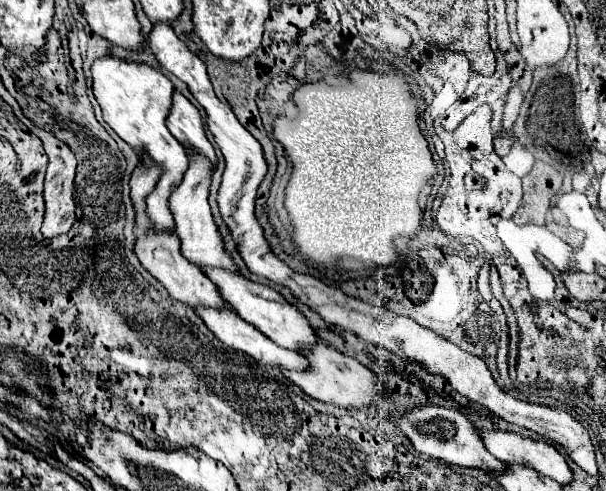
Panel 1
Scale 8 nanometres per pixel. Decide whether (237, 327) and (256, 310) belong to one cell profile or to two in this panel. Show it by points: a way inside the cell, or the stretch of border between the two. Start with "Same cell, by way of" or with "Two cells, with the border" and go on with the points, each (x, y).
Two cells, with the border (230, 308), (242, 317), (244, 321), (250, 322), (254, 327), (257, 327), (266, 337), (269, 337), (280, 347), (297, 351)

